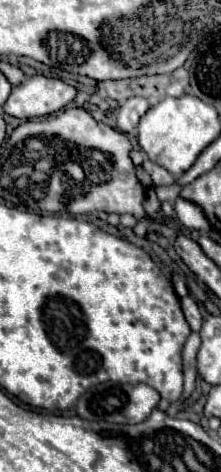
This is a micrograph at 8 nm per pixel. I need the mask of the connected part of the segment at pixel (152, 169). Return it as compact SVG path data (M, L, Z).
M145 160L145 162L143 162L143 168L145 168L147 174L153 178L153 186L173 186L173 184L177 184L175 178L173 178L165 168L157 166L157 164L151 162L151 160Z

